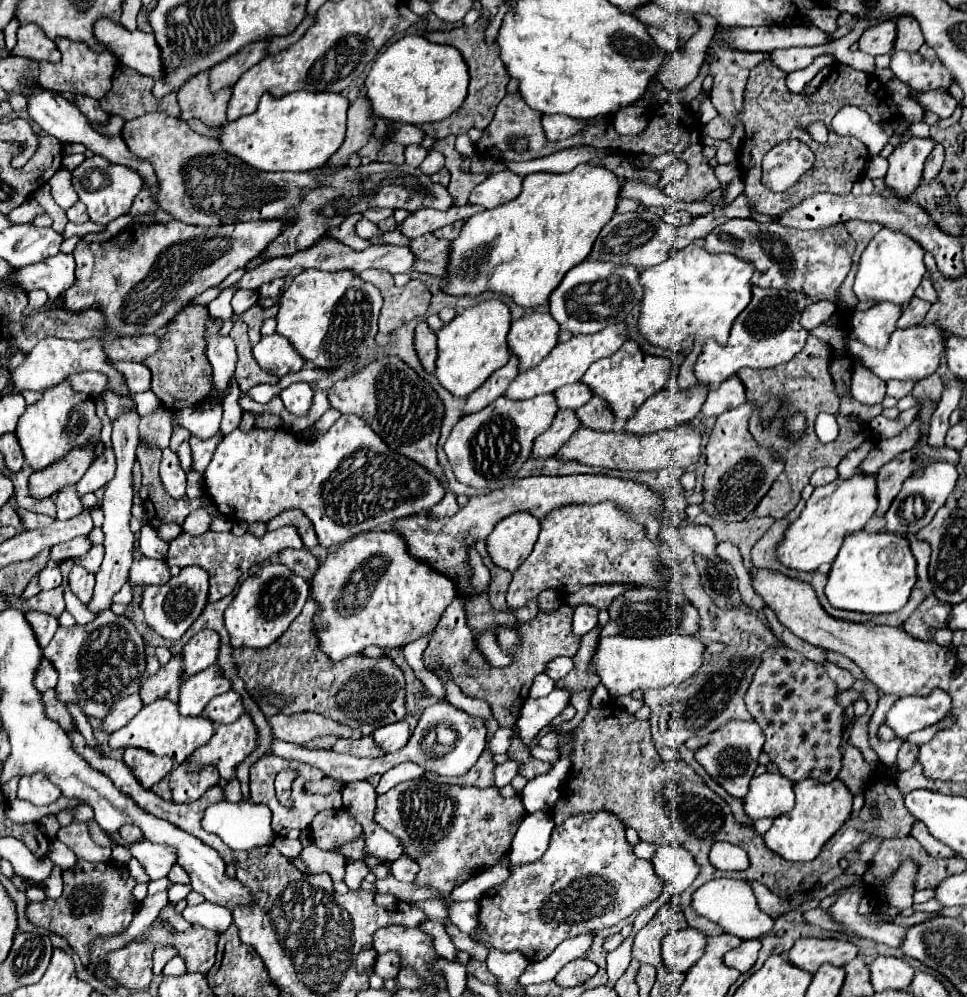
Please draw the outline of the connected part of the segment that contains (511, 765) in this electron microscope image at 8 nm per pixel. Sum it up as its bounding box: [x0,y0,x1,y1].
[494,760,520,788]

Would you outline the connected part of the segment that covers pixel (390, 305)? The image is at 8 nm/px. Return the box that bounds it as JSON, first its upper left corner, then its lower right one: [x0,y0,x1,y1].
[362,270,430,332]

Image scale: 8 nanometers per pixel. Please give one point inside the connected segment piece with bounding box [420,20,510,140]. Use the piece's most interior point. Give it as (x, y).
(488, 79)

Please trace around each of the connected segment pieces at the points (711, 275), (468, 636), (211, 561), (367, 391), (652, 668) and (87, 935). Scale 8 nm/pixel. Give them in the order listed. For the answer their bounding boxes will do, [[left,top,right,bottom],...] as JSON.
[[638,246,754,350],[422,600,580,726],[166,526,302,603],[328,356,460,518],[592,634,706,694],[26,860,136,964]]

